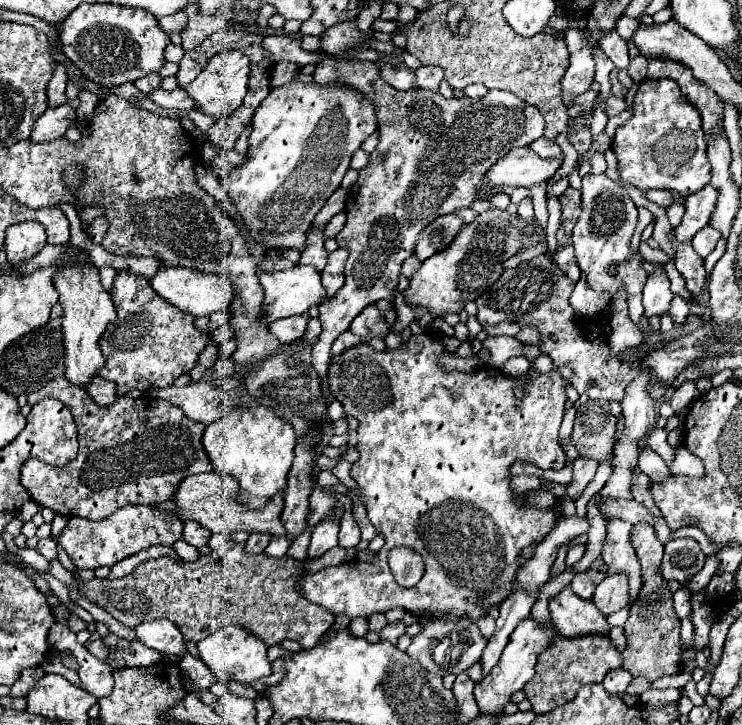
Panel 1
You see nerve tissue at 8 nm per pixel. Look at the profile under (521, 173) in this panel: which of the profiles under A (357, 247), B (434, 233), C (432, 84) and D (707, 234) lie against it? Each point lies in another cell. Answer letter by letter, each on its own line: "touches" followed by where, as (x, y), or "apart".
A: touches (494, 163)
B: apart
C: apart
D: apart

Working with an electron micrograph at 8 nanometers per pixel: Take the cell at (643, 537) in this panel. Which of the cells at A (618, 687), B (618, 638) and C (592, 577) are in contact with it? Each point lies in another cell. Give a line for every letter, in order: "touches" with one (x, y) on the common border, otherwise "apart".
A: touches (627, 671)
B: touches (625, 639)
C: apart

